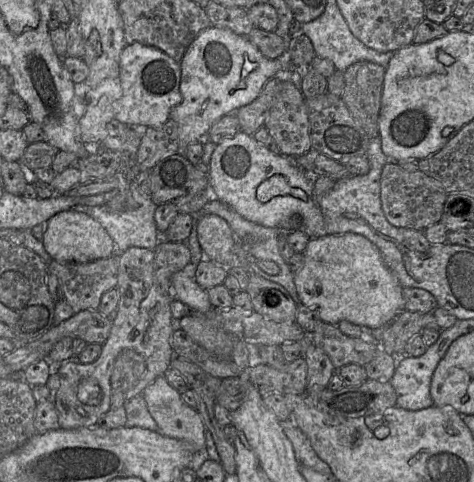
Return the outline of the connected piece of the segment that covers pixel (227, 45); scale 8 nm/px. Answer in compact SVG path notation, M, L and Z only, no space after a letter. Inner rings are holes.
M210 26L203 30L189 45L180 61L181 81L180 93L182 101L175 106L170 119L178 125L180 148L196 142L203 142L211 126L223 116L233 114L241 107L253 102L261 93L264 85L271 78L279 78L280 81L290 79L291 71L296 70L290 59L287 49L285 53L276 59L270 60L242 35L237 35L229 29Z

